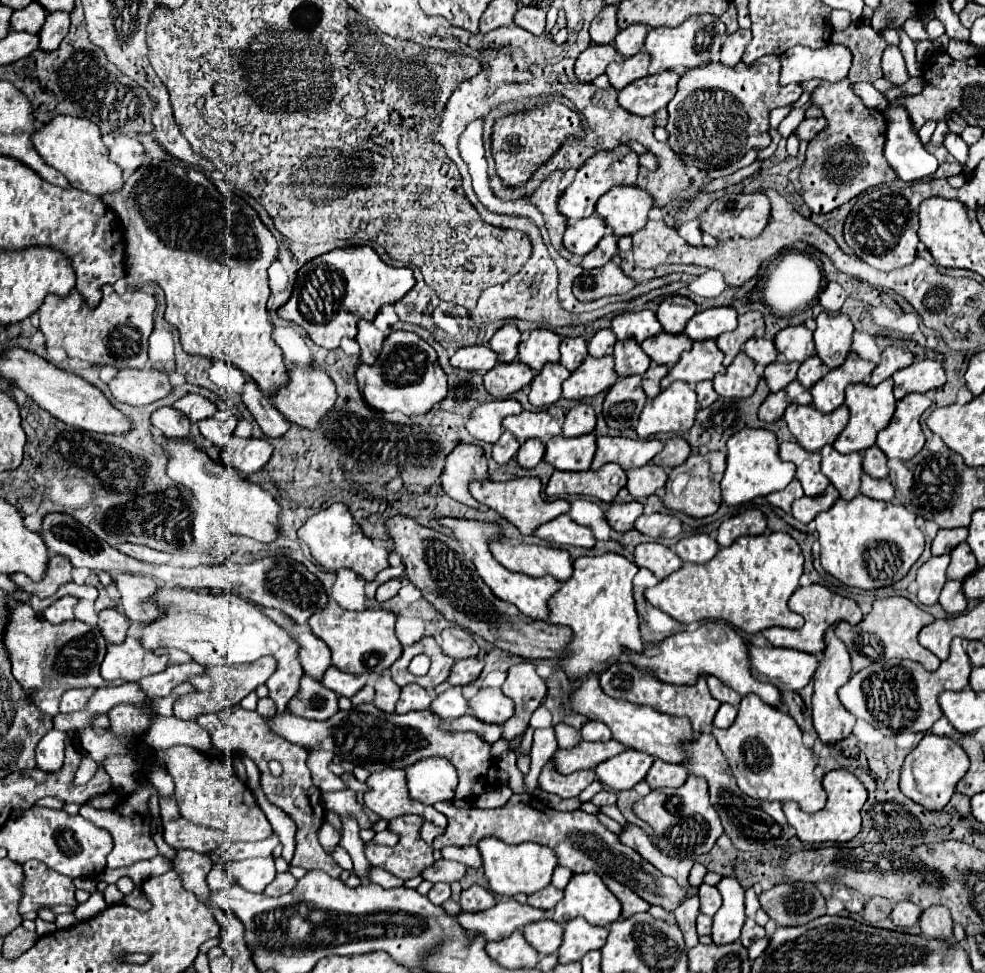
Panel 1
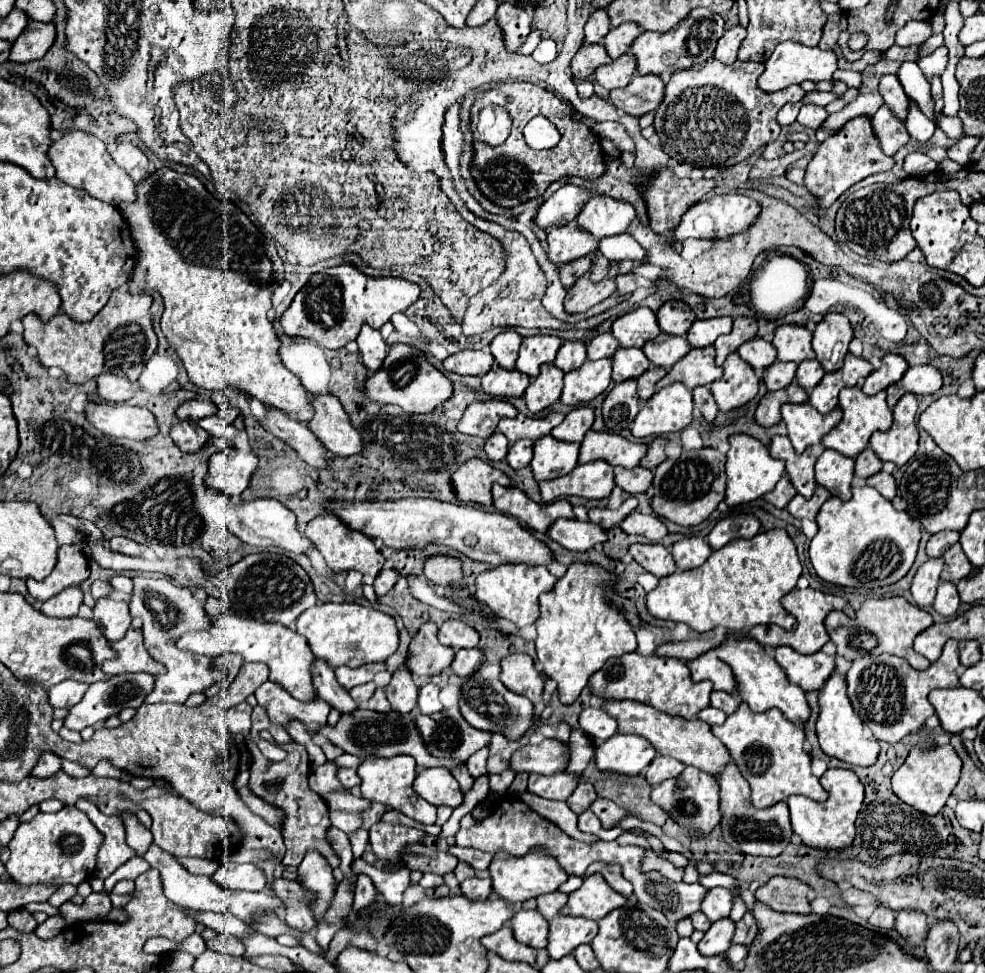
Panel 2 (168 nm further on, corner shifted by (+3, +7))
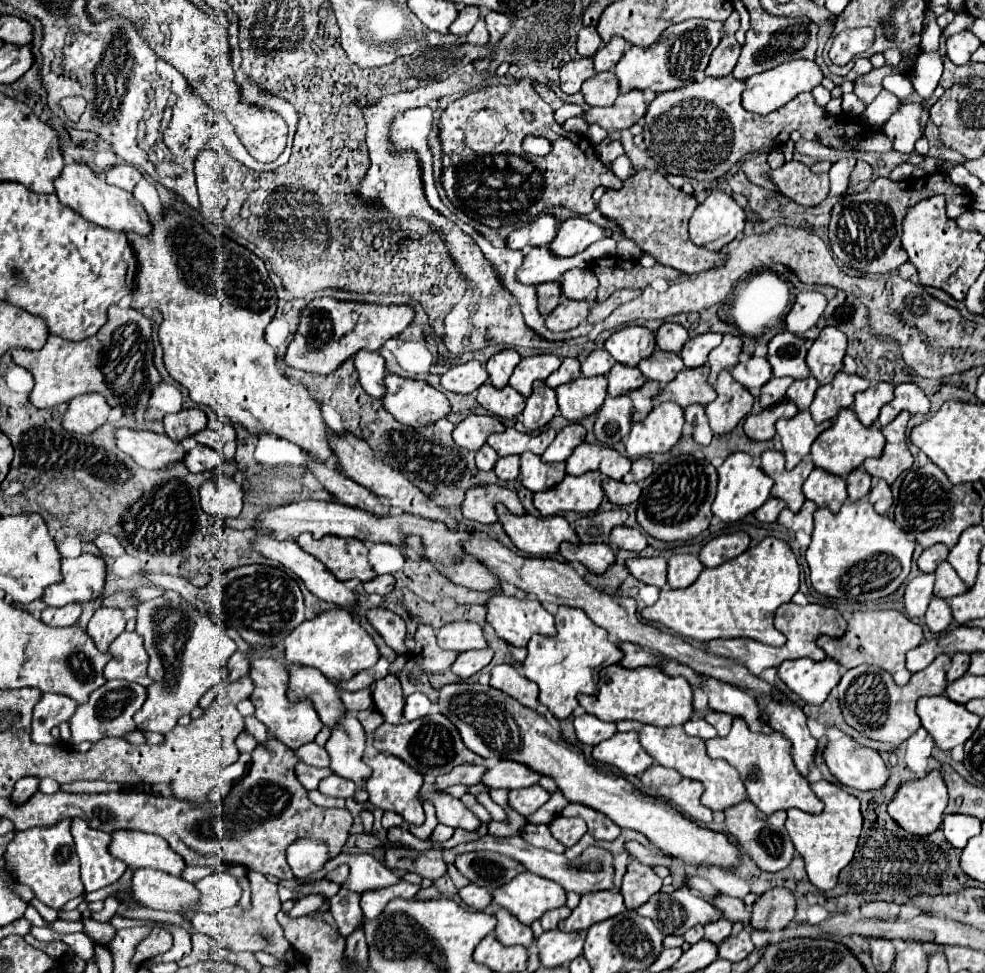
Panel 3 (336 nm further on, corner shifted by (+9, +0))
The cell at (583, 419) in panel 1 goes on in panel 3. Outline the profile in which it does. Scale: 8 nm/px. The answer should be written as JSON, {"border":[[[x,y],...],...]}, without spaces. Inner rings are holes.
{"border":[[[573,422],[565,426],[561,432],[557,432],[557,438],[551,442],[551,446],[541,456],[545,462],[563,462],[571,456],[571,452],[585,440],[585,428],[579,422]]]}

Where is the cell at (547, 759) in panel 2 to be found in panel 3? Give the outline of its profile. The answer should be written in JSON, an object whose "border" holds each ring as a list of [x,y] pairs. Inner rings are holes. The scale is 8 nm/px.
{"border":[[[499,760],[493,768],[489,768],[483,776],[483,784],[489,788],[525,788],[531,784],[537,784],[541,774],[531,770],[529,766],[513,760]]]}

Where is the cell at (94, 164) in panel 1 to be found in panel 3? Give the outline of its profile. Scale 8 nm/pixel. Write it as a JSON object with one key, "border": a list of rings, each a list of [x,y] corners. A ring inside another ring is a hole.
{"border":[[[87,162],[65,164],[63,172],[55,180],[55,194],[59,196],[61,204],[73,208],[75,212],[79,212],[85,220],[89,220],[93,224],[113,228],[113,230],[119,230],[119,232],[133,230],[137,234],[147,234],[149,228],[151,228],[145,208],[133,198],[133,194],[123,190],[123,188],[107,184],[103,174],[93,172]]]}

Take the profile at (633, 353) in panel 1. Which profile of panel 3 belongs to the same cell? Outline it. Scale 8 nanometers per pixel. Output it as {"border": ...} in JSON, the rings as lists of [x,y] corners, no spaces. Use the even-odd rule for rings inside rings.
{"border":[[[615,364],[609,370],[607,378],[609,378],[609,394],[611,396],[621,396],[635,388],[641,388],[647,380],[637,366],[625,366],[625,364]]]}

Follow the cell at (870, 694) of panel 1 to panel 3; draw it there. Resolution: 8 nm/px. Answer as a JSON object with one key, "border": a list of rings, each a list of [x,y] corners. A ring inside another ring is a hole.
{"border":[[[941,654],[933,664],[921,672],[915,672],[905,686],[895,684],[893,676],[877,666],[857,666],[843,674],[839,682],[839,702],[845,716],[845,722],[861,732],[869,740],[879,740],[891,746],[899,746],[905,742],[915,730],[921,728],[921,720],[915,712],[915,704],[921,696],[943,694],[947,688],[947,668],[951,656]]]}

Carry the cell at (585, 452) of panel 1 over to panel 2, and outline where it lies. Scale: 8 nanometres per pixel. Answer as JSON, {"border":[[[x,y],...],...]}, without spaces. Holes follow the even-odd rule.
{"border":[[[551,435],[541,437],[533,443],[535,455],[529,465],[533,469],[533,477],[537,481],[545,481],[571,473],[577,465],[579,447],[579,443],[563,443],[553,439]]]}

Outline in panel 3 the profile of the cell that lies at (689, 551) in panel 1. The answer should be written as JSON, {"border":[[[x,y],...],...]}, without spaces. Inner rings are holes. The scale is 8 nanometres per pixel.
{"border":[[[675,554],[669,558],[667,582],[671,588],[689,586],[697,580],[701,570],[703,570],[703,564],[695,554]]]}

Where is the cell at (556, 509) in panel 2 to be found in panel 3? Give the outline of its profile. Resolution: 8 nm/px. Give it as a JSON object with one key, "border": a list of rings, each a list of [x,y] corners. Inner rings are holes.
{"border":[[[497,504],[497,518],[513,544],[527,554],[553,554],[561,542],[577,544],[579,536],[563,516],[535,518],[531,514],[515,516],[503,504]]]}

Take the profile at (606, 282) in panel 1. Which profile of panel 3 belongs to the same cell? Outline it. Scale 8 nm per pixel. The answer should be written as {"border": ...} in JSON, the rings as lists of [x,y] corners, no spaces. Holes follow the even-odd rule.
{"border":[[[563,298],[561,304],[547,316],[545,324],[553,332],[571,330],[571,328],[575,328],[575,326],[579,326],[581,322],[587,320],[589,310],[591,310],[591,304],[587,300],[569,300],[569,298]]]}

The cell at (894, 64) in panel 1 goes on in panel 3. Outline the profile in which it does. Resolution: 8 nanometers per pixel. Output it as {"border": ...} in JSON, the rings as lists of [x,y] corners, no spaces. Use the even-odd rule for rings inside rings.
{"border":[[[919,104],[919,108],[899,108],[885,122],[883,132],[893,140],[895,150],[913,152],[917,138],[923,136],[921,112],[923,112],[923,104]]]}

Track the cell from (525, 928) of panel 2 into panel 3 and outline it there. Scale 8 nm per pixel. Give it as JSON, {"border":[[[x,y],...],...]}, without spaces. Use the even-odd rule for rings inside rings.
{"border":[[[499,910],[497,914],[497,928],[495,928],[495,936],[501,944],[505,946],[525,946],[531,948],[531,944],[535,942],[533,930],[527,924],[521,924],[513,914],[509,914],[507,910]]]}

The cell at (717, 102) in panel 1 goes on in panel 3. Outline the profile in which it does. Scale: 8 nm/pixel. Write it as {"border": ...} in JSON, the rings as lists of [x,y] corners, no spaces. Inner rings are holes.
{"border":[[[729,74],[723,78],[707,76],[701,82],[657,94],[647,108],[643,132],[651,158],[667,174],[679,174],[693,180],[717,180],[725,176],[749,152],[771,150],[787,142],[793,130],[797,130],[807,140],[817,140],[837,150],[847,150],[845,142],[867,130],[861,116],[831,116],[825,108],[815,104],[811,92],[795,96],[783,108],[767,116],[759,116],[747,112],[741,106],[743,90],[745,82]]]}

